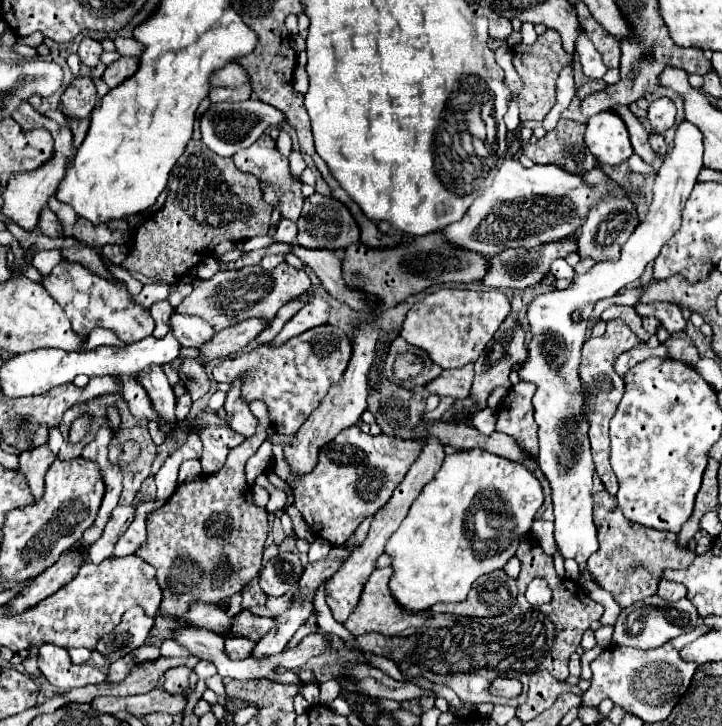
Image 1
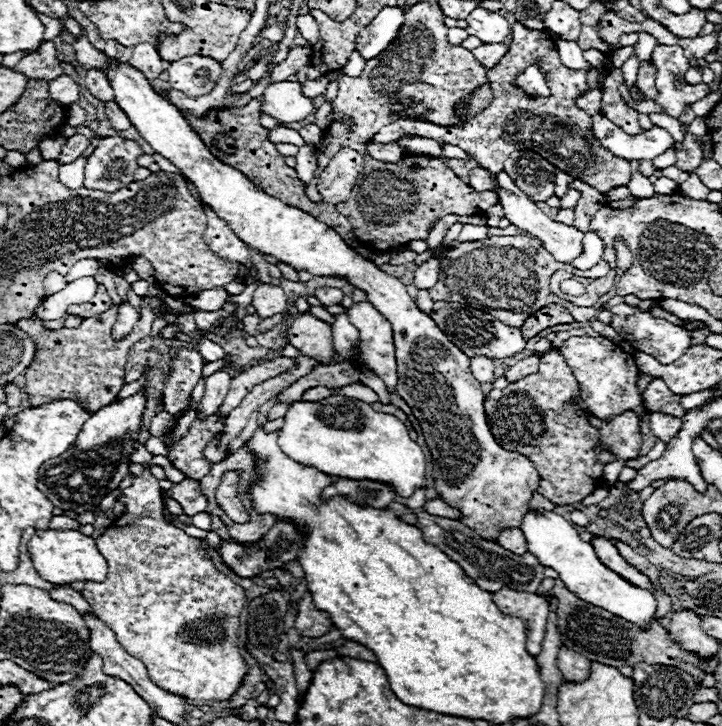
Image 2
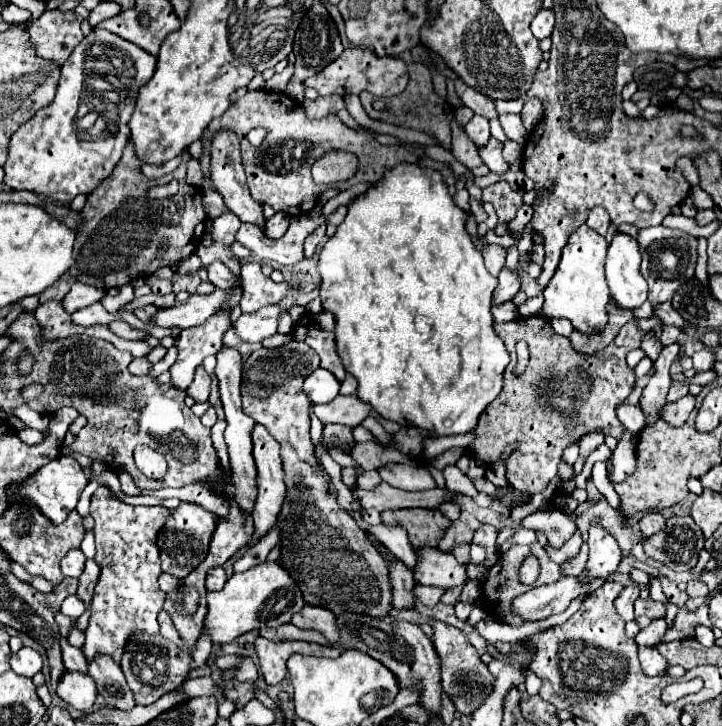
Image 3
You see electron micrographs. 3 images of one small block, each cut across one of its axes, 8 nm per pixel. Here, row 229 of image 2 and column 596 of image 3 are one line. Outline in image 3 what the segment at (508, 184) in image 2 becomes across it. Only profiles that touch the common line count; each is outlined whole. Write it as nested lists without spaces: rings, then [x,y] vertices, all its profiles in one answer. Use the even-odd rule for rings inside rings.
[[[598,520],[590,522],[588,534],[590,558],[586,564],[586,572],[580,578],[608,578],[608,574],[616,572],[616,566],[620,562],[620,548],[614,536],[608,534]]]

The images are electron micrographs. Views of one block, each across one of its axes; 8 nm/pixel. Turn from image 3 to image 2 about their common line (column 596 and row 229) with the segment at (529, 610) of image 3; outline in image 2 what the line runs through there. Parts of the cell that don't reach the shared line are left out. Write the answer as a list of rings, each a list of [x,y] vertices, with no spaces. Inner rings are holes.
[[[580,180],[570,182],[570,186],[580,192],[580,200],[576,202],[576,208],[574,208],[576,210],[574,226],[576,228],[582,228],[582,232],[588,232],[588,224],[590,224],[592,216],[604,206],[606,196],[602,196],[600,192],[596,192],[594,188],[590,188],[588,184],[584,184]]]

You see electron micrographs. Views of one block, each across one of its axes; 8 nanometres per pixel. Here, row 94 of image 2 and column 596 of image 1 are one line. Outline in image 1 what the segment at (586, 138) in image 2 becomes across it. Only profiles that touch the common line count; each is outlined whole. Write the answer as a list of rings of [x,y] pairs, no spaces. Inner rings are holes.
[[[606,490],[594,494],[594,522],[598,528],[598,550],[590,556],[588,570],[594,580],[612,594],[620,608],[628,608],[640,598],[654,596],[664,570],[688,568],[696,556],[694,552],[686,554],[686,550],[676,544],[676,534],[644,528],[626,520],[616,504],[616,498]]]

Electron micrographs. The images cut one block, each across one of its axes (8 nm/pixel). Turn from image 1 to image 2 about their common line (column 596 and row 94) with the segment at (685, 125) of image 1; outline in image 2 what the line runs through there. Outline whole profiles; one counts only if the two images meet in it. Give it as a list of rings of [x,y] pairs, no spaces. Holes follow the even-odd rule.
[[[530,66],[528,72],[522,72],[518,76],[518,86],[528,92],[528,94],[538,94],[538,96],[548,96],[548,86],[544,82],[544,76],[538,66]],[[276,82],[268,84],[262,94],[260,110],[280,122],[298,122],[304,120],[312,110],[312,100],[302,96],[300,82]],[[589,89],[582,95],[582,98],[578,98],[576,104],[578,104],[578,108],[582,108],[584,112],[593,116],[599,113],[600,98],[602,98],[600,89]]]

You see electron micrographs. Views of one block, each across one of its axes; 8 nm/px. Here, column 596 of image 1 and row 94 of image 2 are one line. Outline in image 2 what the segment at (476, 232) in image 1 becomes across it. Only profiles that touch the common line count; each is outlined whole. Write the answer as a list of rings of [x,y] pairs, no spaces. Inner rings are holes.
[[[186,56],[170,64],[168,82],[170,88],[184,92],[186,96],[204,96],[214,88],[222,66],[208,56]]]

